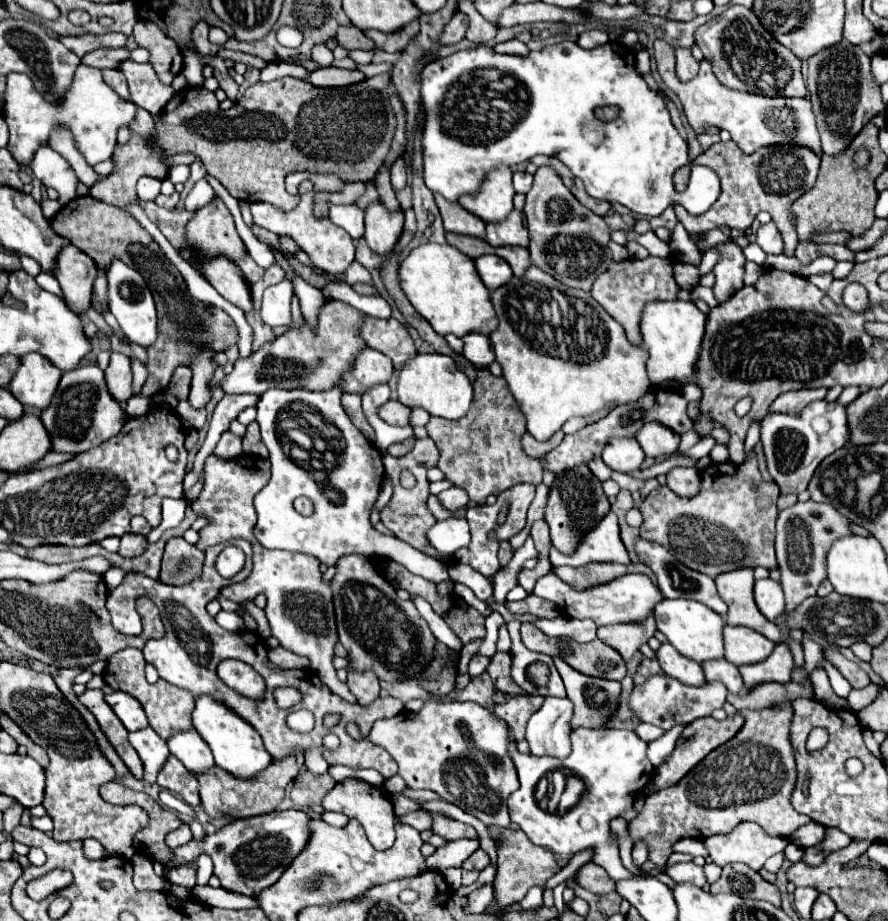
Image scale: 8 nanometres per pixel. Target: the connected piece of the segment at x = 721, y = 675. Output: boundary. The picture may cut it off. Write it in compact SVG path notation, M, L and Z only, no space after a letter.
M713 659L713 661L703 661L701 667L705 671L707 681L723 681L723 685L727 687L729 693L739 695L739 693L745 691L741 673L733 663L725 661L725 659Z

